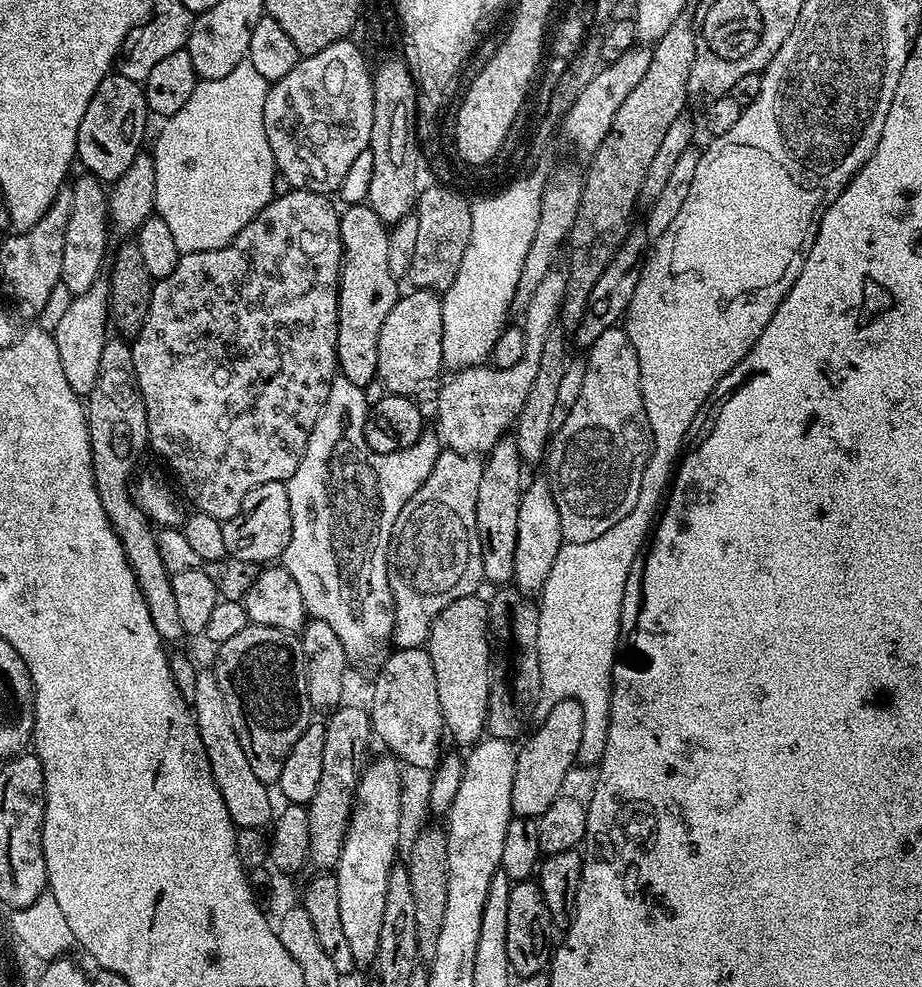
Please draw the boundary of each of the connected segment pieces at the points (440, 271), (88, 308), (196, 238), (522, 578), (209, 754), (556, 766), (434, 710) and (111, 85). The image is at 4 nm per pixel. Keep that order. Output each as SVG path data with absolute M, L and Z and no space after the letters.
M432 182L425 192L423 189L417 195L414 215L418 218L418 239L406 277L412 288L428 288L443 294L452 285L454 278L458 278L458 266L462 266L462 254L466 254L466 246L470 246L472 229L472 204L460 195L464 194L439 182Z
M99 278L81 296L72 296L66 314L59 319L54 335L58 346L58 358L62 362L62 374L70 382L70 390L81 398L87 398L94 390L94 378L98 378L98 362L102 362L102 350L106 333L110 328L108 315L108 282Z
M247 59L226 78L200 80L190 102L161 123L156 149L150 152L156 183L154 212L170 226L180 253L226 246L277 191L278 173L264 125L269 87L270 81Z
M540 478L527 485L520 493L518 506L518 546L514 550L514 584L525 594L536 594L541 591L550 574L550 566L554 566L554 558L558 558L558 550L565 543L562 534L562 522L558 520L558 506L554 506L554 494L547 479Z
M198 671L194 700L190 707L196 718L206 758L210 762L210 774L214 774L218 794L222 794L222 802L226 802L226 810L233 824L237 828L263 829L274 816L274 808L272 812L272 804L268 801L270 788L269 785L258 782L254 770L250 770L250 761L242 751L242 742L238 742L238 734L234 734L234 722L230 722L230 710L226 710L226 698L222 698L215 671Z
M563 700L558 702L550 710L550 714L544 720L539 721L536 733L523 741L524 749L521 747L516 753L516 773L514 774L514 790L512 791L512 810L520 818L538 818L565 791L564 779L572 768L572 763L577 763L580 754L580 743L582 742L582 706L577 700Z
M427 647L396 648L385 658L372 684L370 715L375 739L380 739L397 761L412 768L435 769L440 763L440 743L446 740L446 729L438 702L434 662L430 662Z
M109 74L102 78L82 122L78 126L76 139L76 160L85 173L101 182L114 182L130 170L130 162L138 155L144 145L144 131L148 128L150 113L144 97L143 87L137 81L119 74Z

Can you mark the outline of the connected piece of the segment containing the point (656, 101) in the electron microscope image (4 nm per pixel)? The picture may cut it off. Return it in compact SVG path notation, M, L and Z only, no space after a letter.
M689 2L682 10L682 14L678 14L674 26L670 26L670 30L660 40L655 41L646 75L642 78L642 82L638 82L638 86L634 86L634 90L630 90L626 102L622 102L622 106L618 106L618 114L614 114L614 122L610 122L610 130L606 134L606 138L602 138L602 146L598 146L598 150L591 153L589 160L592 161L588 164L588 172L583 173L584 189L582 190L582 202L578 206L578 218L574 218L574 226L566 241L568 281L558 317L565 333L575 333L576 327L582 322L586 302L590 302L590 290L594 290L602 270L606 270L606 266L610 266L610 258L614 258L618 246L622 246L622 242L626 238L630 227L628 219L631 218L632 211L635 210L636 204L638 205L640 200L642 182L646 182L646 169L650 167L654 153L658 151L658 146L662 142L662 137L666 135L670 122L674 122L674 118L685 115L684 103L690 100L688 79L694 66L697 27L698 8L697 5L695 8L695 3Z

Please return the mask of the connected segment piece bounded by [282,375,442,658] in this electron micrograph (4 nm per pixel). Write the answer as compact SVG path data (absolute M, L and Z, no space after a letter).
M337 375L335 382L330 386L330 398L326 398L326 406L322 406L322 414L318 414L318 422L314 422L314 430L310 434L310 442L306 446L306 454L302 454L302 462L298 462L298 470L286 482L288 486L288 497L290 498L290 518L292 529L290 530L290 542L286 546L282 557L282 566L294 578L298 590L302 590L302 602L306 602L306 610L313 620L325 620L330 622L330 627L338 638L342 638L342 646L349 654L349 657L372 656L379 646L380 640L387 641L392 635L394 626L394 606L392 605L392 591L390 590L390 578L388 577L388 543L392 541L394 522L398 522L398 514L410 498L426 482L430 470L434 470L434 462L440 457L442 444L435 435L425 434L420 437L418 443L406 450L397 452L375 452L370 445L364 441L364 427L370 407L370 400L367 400L365 389L354 386L345 376Z

